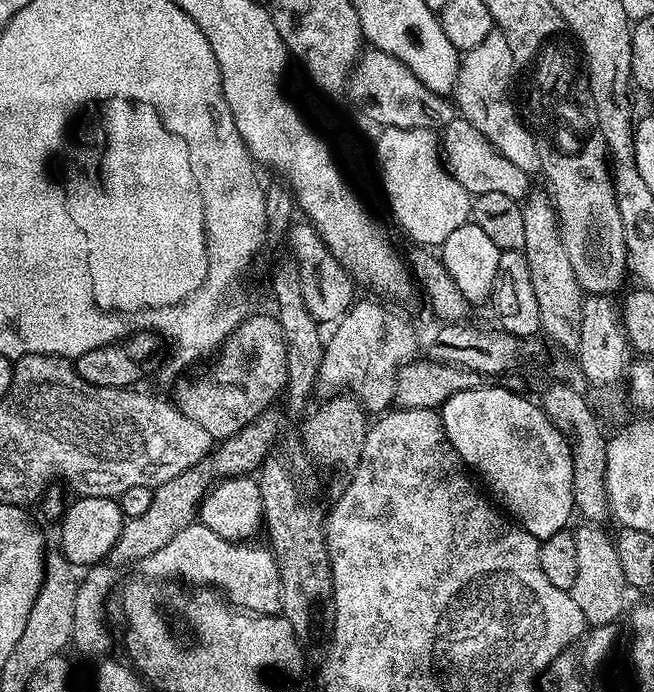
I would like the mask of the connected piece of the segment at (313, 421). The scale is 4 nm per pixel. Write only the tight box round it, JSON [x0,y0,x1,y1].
[304,394,370,494]

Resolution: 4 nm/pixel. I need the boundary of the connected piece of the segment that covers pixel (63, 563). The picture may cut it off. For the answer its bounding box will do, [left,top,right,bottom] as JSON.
[6,550,81,670]

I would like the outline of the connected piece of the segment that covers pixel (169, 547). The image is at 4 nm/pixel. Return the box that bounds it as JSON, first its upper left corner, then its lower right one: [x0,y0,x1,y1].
[146,522,282,616]

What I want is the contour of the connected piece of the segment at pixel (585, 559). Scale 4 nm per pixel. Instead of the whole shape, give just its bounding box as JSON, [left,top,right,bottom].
[572,522,630,625]

